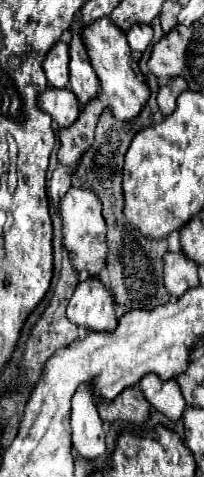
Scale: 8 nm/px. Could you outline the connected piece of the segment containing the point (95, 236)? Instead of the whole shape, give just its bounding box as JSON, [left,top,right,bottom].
[60,186,106,276]

